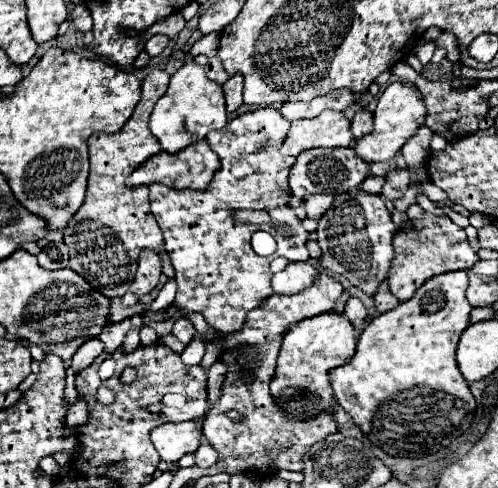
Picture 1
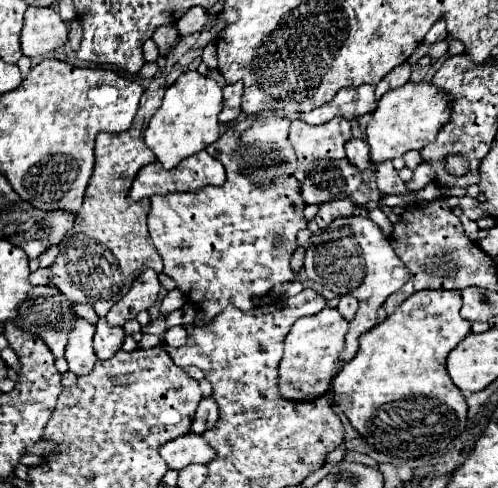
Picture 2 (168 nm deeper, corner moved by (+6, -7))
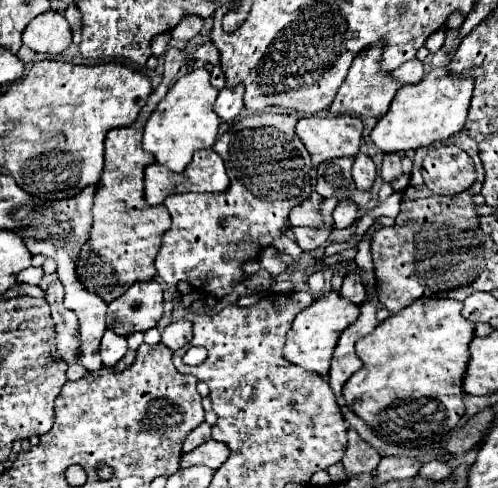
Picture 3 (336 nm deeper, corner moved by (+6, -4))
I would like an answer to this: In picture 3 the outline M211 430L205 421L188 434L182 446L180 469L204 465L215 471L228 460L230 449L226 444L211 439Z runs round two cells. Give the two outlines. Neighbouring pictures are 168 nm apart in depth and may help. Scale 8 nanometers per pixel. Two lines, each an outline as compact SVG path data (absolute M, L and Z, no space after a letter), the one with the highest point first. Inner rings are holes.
M206 421L202 422L198 428L192 430L192 432L188 434L188 437L186 437L186 440L184 440L181 455L191 452L191 449L196 449L197 446L211 439L211 430L212 427Z
M208 439L206 442L191 449L191 452L181 455L180 469L190 468L195 465L204 465L204 467L216 470L220 468L230 456L230 449L226 444L214 439Z

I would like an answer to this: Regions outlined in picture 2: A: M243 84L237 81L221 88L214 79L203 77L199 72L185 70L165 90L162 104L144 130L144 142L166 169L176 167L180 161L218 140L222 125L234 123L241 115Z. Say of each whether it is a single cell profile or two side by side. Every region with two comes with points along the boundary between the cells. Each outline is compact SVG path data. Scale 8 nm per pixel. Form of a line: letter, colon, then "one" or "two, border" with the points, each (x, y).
A: two, border (222, 88), (222, 105), (218, 116), (218, 122), (221, 125)

